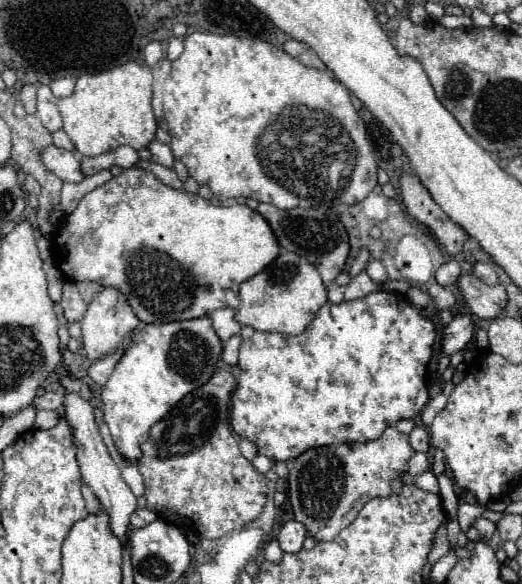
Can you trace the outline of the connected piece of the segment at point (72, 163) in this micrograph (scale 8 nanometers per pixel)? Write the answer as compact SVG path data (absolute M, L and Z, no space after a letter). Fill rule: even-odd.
M49 146L45 148L45 152L41 152L41 160L45 164L45 168L49 168L49 172L57 174L63 182L81 182L83 174L79 172L79 156L75 156L73 152L61 150L57 146Z

